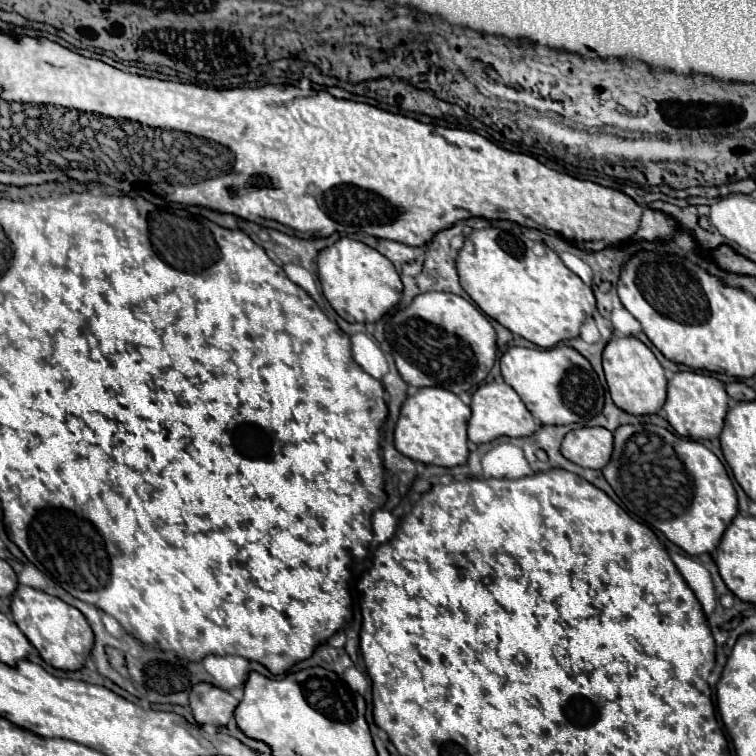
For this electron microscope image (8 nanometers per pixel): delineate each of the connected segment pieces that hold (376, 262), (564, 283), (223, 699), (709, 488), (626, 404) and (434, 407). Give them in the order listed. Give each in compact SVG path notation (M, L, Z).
M340 238L318 252L318 278L330 306L348 322L378 322L392 306L400 302L402 282L394 264L378 250L360 240Z
M516 224L512 230L500 230L494 226L472 230L458 252L456 270L460 276L460 286L490 318L500 322L510 332L538 344L540 348L552 348L558 342L576 338L580 334L582 322L596 310L596 298L592 294L592 288L586 286L572 270L568 270L554 250L546 246L546 254L536 256L532 252L532 246L534 240L526 238Z
M198 682L190 690L190 708L198 724L208 726L226 726L234 716L238 700L218 686L208 682Z
M626 424L614 430L614 452L610 462L602 468L604 478L614 488L626 510L640 522L660 530L670 542L678 544L692 556L714 552L726 526L738 514L734 484L718 460L704 444L676 436L674 432L656 424Z
M614 336L602 354L604 374L614 404L630 414L654 414L666 400L666 376L664 368L654 352L634 336Z
M438 386L418 388L410 394L402 408L400 418L394 428L394 444L404 456L418 460L422 464L436 466L460 466L468 458L468 438L466 424L470 418L470 408L450 390Z

